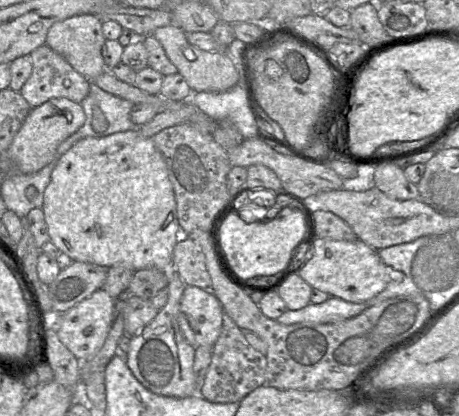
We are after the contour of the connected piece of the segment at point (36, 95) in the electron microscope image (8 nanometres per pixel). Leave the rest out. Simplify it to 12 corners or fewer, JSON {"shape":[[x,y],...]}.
{"shape":[[44,44],[20,94],[32,107],[81,103],[90,80]]}

